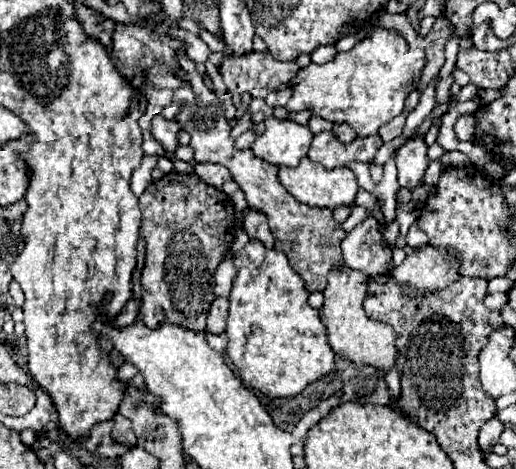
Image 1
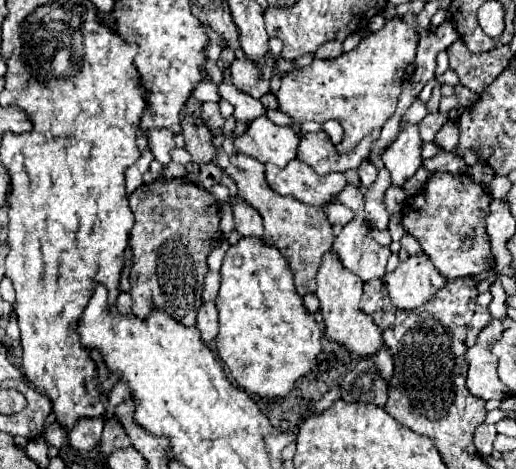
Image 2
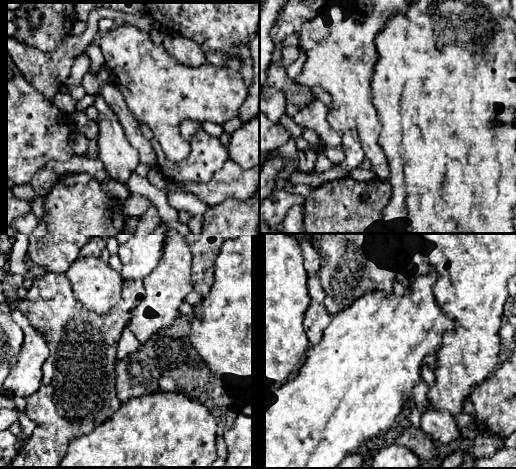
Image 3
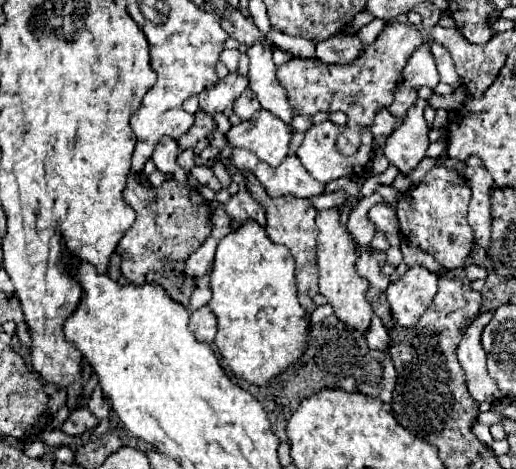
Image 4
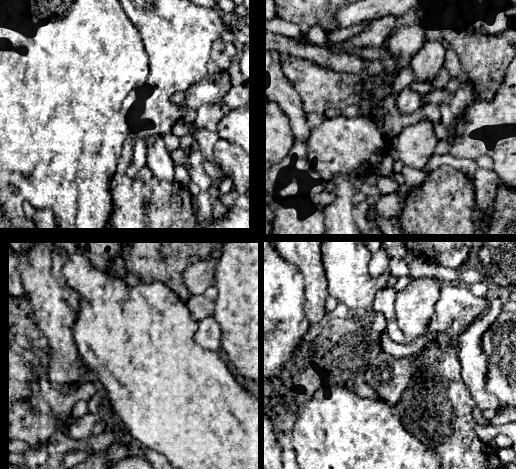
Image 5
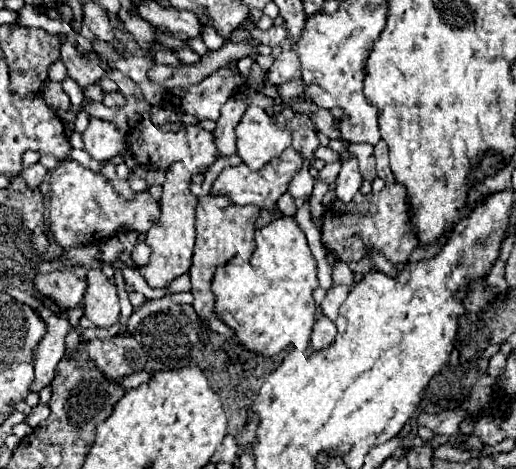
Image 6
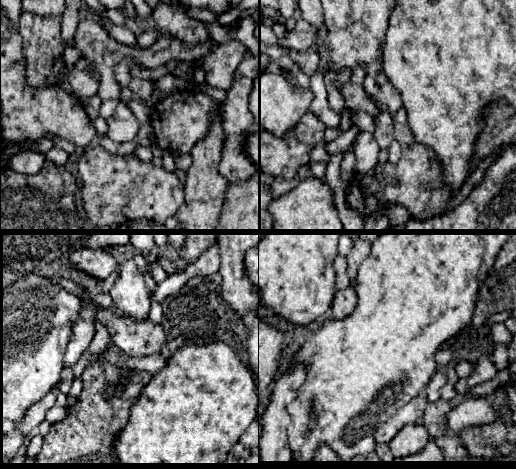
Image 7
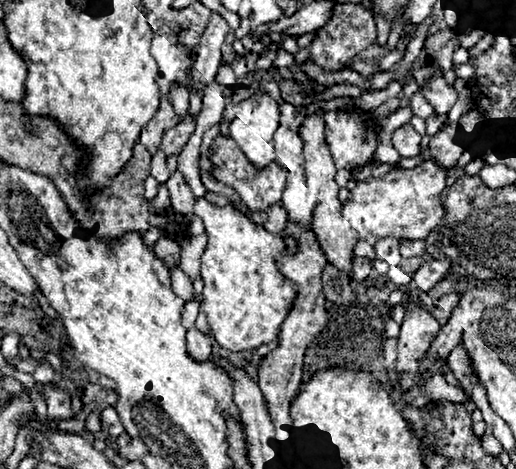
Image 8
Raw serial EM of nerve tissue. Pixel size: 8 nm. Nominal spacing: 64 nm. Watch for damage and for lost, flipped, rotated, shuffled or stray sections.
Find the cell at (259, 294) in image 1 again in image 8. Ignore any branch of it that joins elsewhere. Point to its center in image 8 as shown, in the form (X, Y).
(247, 300)

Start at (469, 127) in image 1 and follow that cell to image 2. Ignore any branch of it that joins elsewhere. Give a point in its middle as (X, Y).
(447, 138)

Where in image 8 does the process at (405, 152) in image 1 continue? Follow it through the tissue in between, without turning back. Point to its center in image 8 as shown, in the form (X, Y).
(406, 140)

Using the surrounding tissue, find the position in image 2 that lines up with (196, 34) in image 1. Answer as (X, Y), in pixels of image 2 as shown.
(204, 31)

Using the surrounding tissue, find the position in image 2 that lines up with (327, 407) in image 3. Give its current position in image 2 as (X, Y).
(195, 410)

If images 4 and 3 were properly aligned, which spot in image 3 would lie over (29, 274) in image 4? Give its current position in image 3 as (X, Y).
(493, 271)

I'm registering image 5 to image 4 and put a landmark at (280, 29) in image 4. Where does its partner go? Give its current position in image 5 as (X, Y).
(287, 28)

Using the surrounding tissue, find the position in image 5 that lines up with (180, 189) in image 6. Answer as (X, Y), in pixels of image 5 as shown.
(338, 195)

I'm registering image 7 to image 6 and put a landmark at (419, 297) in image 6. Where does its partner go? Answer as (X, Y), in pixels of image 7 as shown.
(437, 260)

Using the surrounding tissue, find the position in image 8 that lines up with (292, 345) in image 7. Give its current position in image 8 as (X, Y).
(254, 380)

